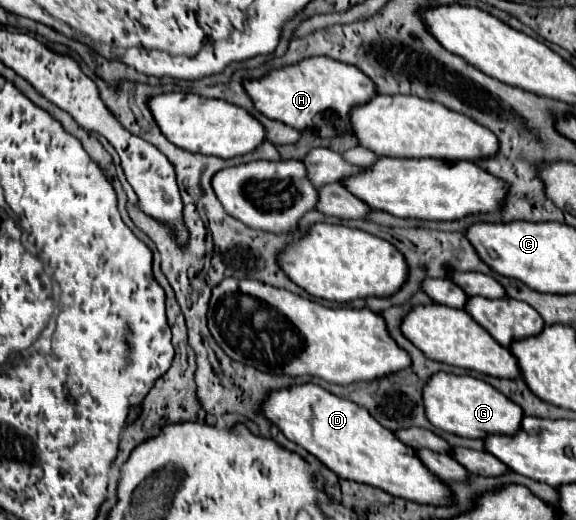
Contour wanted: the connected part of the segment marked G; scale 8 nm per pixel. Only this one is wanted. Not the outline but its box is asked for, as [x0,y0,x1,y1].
[424,372,524,438]

